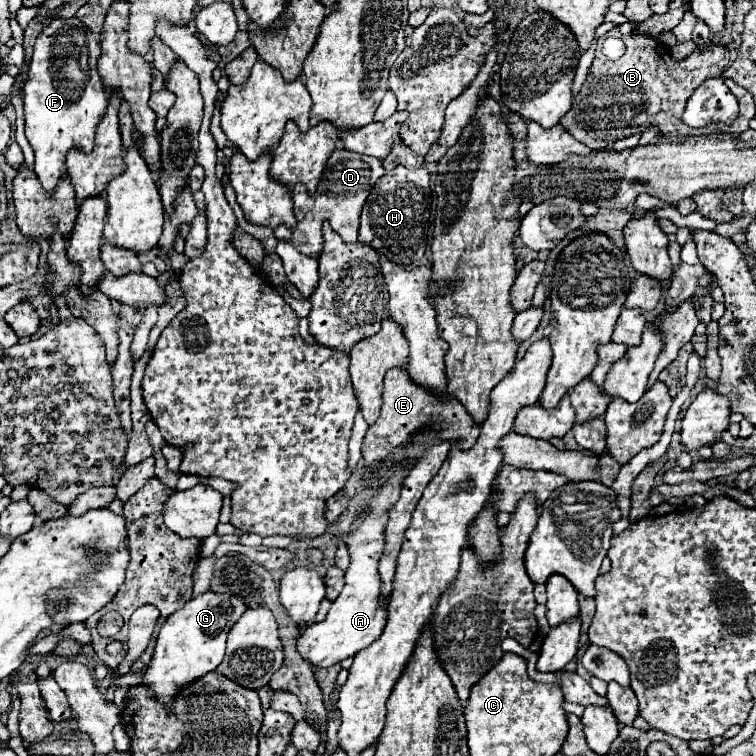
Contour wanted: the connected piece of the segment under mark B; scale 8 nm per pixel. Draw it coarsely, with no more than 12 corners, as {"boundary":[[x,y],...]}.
{"boundary":[[642,34],[598,44],[562,126],[590,150],[656,126],[692,136],[686,102],[722,76],[728,48],[674,60]]}

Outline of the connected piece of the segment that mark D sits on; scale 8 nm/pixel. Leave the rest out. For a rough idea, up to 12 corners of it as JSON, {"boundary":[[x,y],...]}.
{"boundary":[[336,148],[314,194],[292,188],[296,232],[273,232],[322,254],[320,222],[356,242],[360,208],[386,170]]}

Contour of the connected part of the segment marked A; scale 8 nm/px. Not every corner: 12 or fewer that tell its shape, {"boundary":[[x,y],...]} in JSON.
{"boundary":[[398,464],[348,534],[346,586],[300,656],[330,668],[384,630],[378,558],[388,508],[408,470]]}

